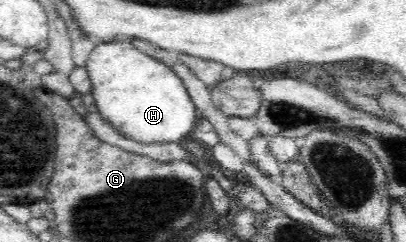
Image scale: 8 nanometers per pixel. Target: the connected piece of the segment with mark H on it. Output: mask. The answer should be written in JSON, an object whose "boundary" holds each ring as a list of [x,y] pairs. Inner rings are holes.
{"boundary":[[[113,40],[106,44],[98,44],[89,54],[86,72],[92,86],[90,92],[98,113],[106,122],[114,126],[122,135],[144,144],[160,144],[161,142],[183,142],[186,134],[197,124],[199,112],[192,103],[182,80],[166,63],[154,59],[146,52],[134,47],[130,41]]]}

